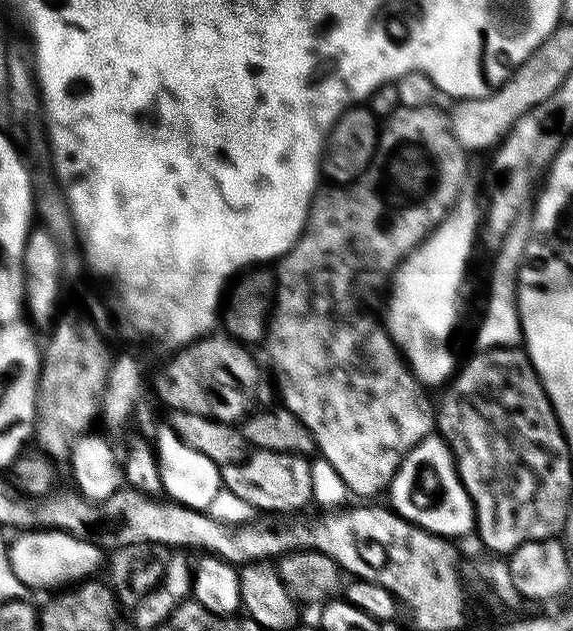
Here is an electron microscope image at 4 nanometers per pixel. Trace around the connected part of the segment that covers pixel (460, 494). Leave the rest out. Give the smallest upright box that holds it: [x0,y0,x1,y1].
[387,439,477,539]

